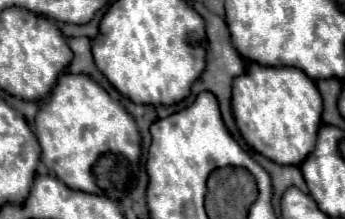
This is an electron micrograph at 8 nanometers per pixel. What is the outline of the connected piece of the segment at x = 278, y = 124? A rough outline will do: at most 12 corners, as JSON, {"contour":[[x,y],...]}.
{"contour":[[250,63],[234,79],[244,141],[300,165],[322,115],[296,67]]}

